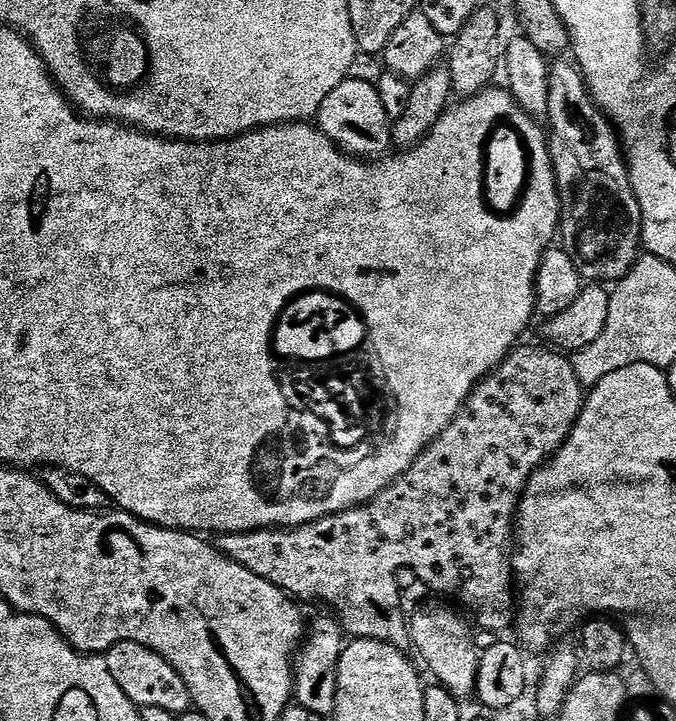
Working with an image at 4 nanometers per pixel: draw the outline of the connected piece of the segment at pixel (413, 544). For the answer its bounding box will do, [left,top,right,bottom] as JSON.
[218,346,586,645]

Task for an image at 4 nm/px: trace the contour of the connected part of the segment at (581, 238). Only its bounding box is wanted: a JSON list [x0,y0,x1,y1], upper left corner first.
[546,58,642,286]

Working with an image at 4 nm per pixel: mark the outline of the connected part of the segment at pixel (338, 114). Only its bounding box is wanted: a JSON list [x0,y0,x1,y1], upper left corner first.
[314,78,393,160]

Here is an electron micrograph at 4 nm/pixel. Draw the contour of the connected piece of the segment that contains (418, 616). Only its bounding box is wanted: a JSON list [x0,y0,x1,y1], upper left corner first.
[412,604,482,698]

